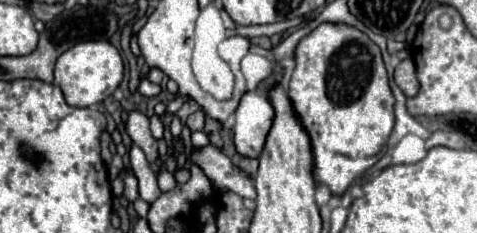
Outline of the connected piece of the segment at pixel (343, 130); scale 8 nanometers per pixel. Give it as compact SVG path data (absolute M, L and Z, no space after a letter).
M321 23L295 49L289 99L313 145L315 179L341 195L363 171L375 165L395 123L395 97L379 47L357 27Z

